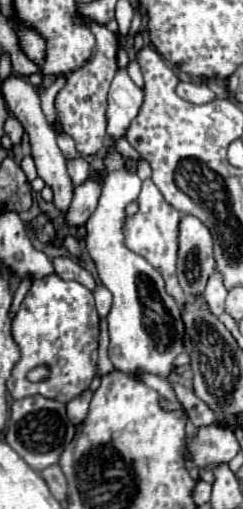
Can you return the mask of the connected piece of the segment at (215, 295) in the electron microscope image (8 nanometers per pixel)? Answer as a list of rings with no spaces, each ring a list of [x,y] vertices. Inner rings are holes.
[[[215,271],[215,273],[209,277],[207,287],[205,287],[205,293],[203,293],[205,301],[209,303],[209,307],[211,307],[211,311],[213,311],[215,315],[221,315],[221,313],[223,313],[223,309],[225,309],[225,307],[223,307],[225,295],[227,295],[227,289],[225,289],[225,285],[223,285],[223,277],[221,277],[219,271]]]

